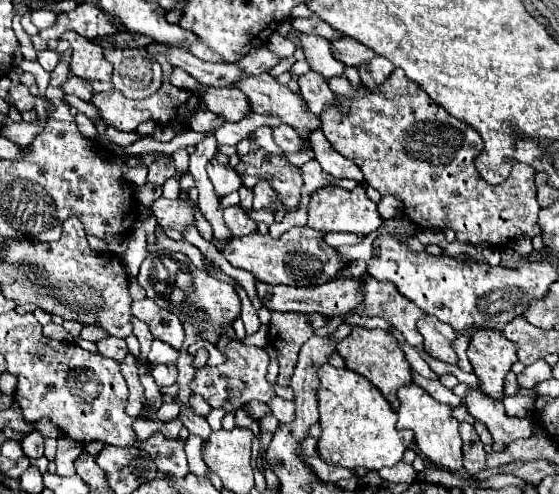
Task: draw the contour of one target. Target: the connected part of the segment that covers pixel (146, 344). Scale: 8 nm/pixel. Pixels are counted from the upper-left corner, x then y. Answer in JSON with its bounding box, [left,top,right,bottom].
[132,317,152,372]

